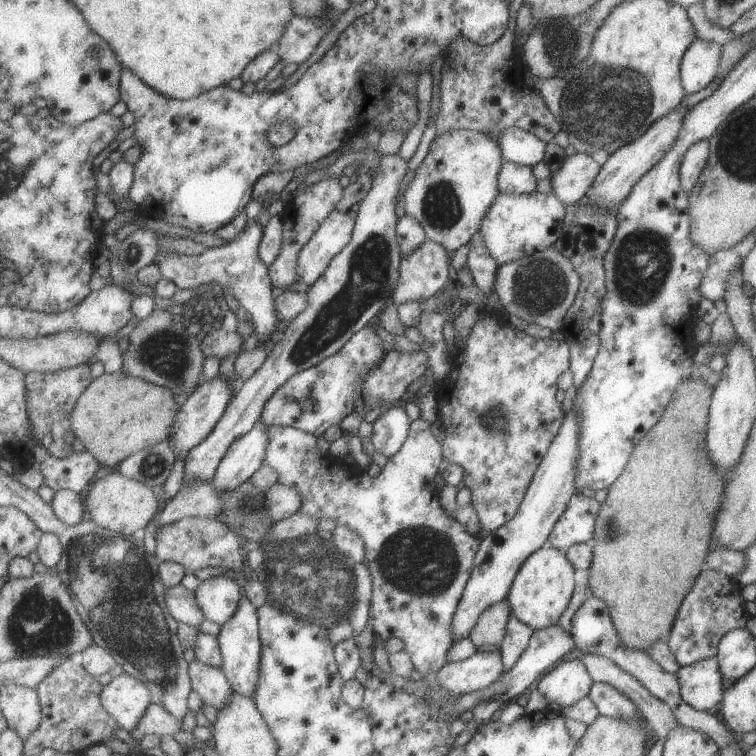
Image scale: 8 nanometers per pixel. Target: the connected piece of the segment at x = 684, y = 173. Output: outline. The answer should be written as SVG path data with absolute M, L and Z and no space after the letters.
M701 139L692 142L680 156L679 184L687 194L697 182L702 168L707 164L708 152L710 151L708 148L708 139Z

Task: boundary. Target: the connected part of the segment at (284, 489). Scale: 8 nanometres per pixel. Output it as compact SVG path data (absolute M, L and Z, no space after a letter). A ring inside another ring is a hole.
M278 482L266 491L264 512L276 523L299 512L302 504L302 496L295 487L288 487Z

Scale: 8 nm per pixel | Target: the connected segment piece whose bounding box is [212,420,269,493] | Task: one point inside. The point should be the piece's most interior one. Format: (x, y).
(246, 455)

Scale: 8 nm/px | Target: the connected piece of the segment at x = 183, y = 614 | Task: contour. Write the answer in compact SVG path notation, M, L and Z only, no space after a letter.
M183 583L167 590L165 601L175 620L197 627L207 619L204 610L199 606L196 591L185 588Z

